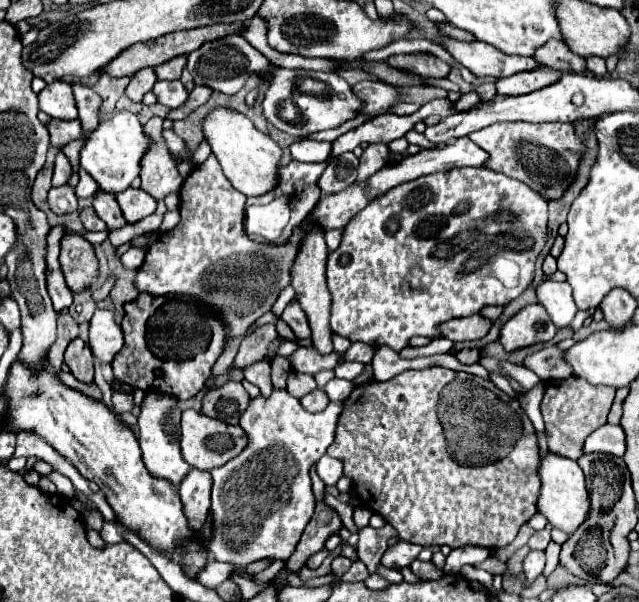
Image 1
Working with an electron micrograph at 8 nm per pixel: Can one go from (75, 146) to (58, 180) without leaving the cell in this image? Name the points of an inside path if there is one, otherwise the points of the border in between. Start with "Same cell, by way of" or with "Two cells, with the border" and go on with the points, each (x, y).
Two cells, with the border (61, 151), (67, 156), (68, 160), (70, 161), (73, 173)

